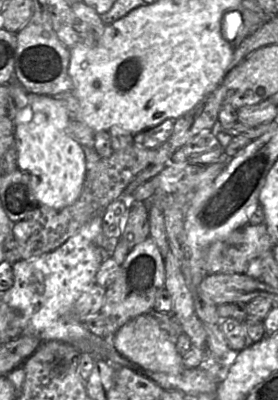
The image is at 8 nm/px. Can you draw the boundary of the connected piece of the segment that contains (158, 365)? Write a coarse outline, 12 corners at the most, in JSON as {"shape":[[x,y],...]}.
{"shape":[[150,314],[113,336],[140,371],[178,374],[175,339]]}

